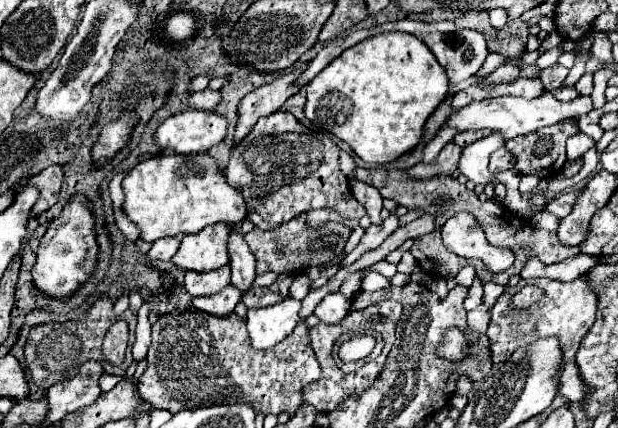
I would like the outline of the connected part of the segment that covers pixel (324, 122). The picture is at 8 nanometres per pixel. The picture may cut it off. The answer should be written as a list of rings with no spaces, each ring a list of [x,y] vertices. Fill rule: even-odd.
[[[386,32],[344,50],[312,82],[306,84],[306,98],[304,114],[310,122],[346,142],[366,164],[384,166],[412,152],[420,144],[426,120],[446,98],[450,98],[450,92],[444,68],[422,40],[406,32]]]

